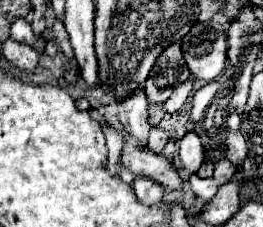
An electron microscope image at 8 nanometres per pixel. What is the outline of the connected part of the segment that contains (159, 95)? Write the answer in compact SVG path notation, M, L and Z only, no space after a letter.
M181 44L167 46L161 58L153 64L149 78L145 82L145 92L151 104L163 104L171 92L189 78L189 68L185 66Z

